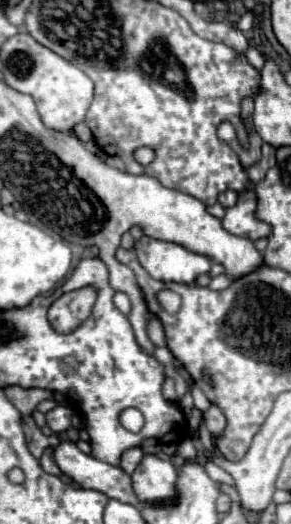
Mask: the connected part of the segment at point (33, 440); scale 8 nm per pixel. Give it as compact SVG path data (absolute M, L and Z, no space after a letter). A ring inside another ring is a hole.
M32 416L23 418L23 429L24 433L26 433L25 436L29 450L37 459L40 459L45 447L49 447L49 445L51 447L57 447L61 443L59 435L44 435Z

